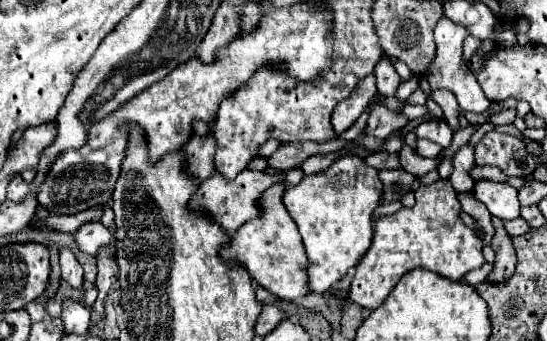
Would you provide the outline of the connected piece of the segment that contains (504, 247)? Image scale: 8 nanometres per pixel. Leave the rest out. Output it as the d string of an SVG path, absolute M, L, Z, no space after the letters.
M493 218L493 226L495 226L495 236L493 236L491 248L495 252L495 262L493 262L493 270L489 272L485 282L501 284L501 282L507 282L513 276L517 260L515 260L515 250L511 246L511 238L505 236L503 220Z

